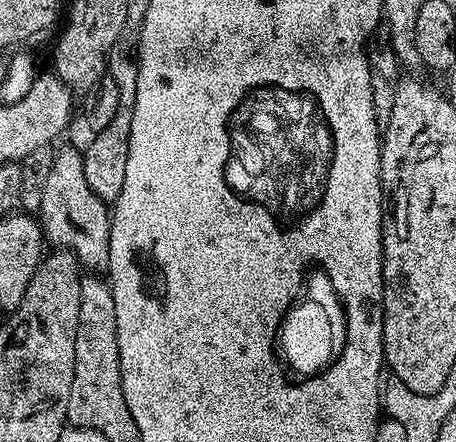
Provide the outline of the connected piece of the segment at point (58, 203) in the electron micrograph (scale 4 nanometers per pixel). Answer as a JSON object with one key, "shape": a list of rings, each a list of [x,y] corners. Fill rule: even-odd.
{"shape":[[[77,148],[59,149],[53,159],[53,167],[45,182],[45,192],[41,194],[41,207],[37,214],[41,222],[43,236],[52,241],[55,249],[68,249],[87,271],[103,271],[109,259],[109,235],[111,234],[111,213],[108,202],[97,199],[89,191],[85,179],[83,154]]]}

